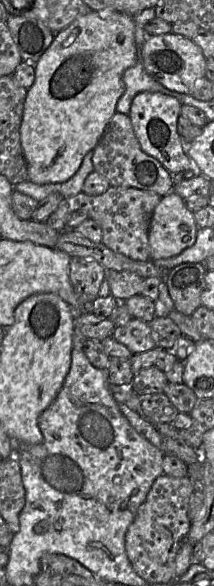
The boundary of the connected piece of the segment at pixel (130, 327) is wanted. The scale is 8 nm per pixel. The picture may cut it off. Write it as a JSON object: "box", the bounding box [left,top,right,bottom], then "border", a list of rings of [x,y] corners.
{"box":[111,318,157,355],"border":[[[137,318],[131,319],[124,326],[115,327],[111,337],[125,345],[133,355],[157,346],[149,323]]]}

